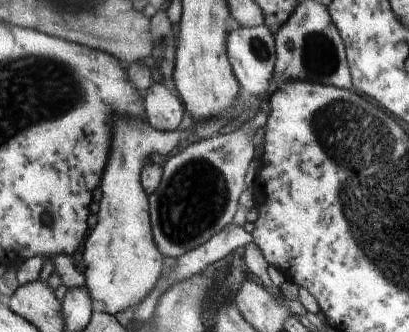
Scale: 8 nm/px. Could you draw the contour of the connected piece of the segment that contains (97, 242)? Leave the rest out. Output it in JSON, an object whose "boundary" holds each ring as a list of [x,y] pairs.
{"boundary":[[[245,93],[236,106],[236,111],[227,118],[195,122],[186,131],[173,130],[160,132],[145,120],[115,120],[112,132],[112,149],[109,165],[102,181],[102,199],[99,211],[94,217],[95,225],[91,235],[87,237],[82,252],[82,271],[86,281],[85,287],[93,302],[100,302],[111,315],[121,313],[125,309],[136,308],[143,299],[151,293],[155,283],[161,277],[163,257],[159,253],[157,243],[151,237],[152,225],[149,225],[150,202],[149,195],[143,189],[141,173],[143,166],[149,160],[150,153],[167,154],[179,141],[192,133],[198,133],[200,138],[216,134],[218,129],[227,123],[241,117],[243,113],[253,115],[261,111],[260,100]]]}

